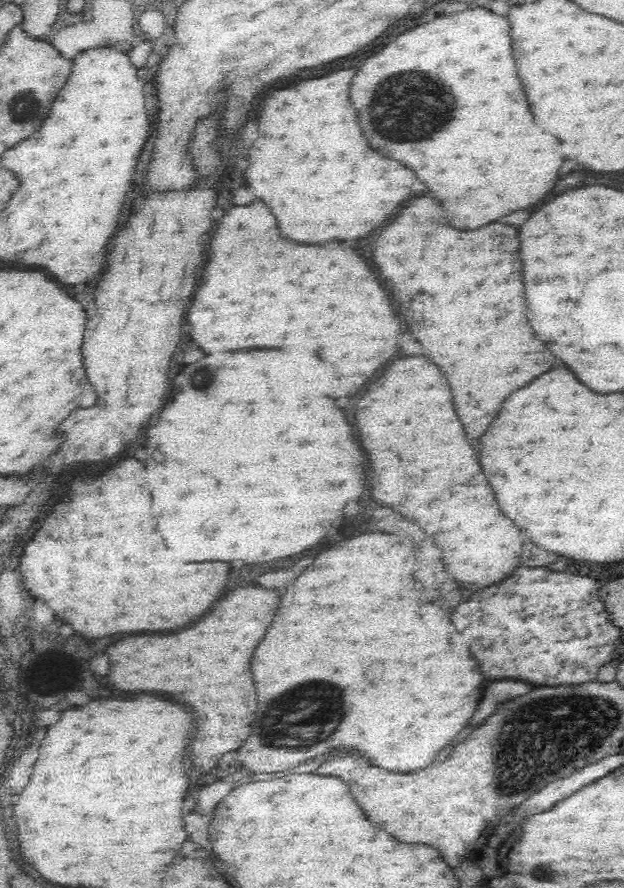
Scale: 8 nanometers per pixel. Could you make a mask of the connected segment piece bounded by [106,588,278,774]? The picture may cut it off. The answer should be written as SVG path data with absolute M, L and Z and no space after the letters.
M250 588L250 592L246 590L244 594L240 592L238 596L250 596L250 600L254 598L254 604L244 604L244 600L236 598L236 592L230 592L224 600L218 600L214 608L210 608L210 614L200 624L196 624L190 630L172 636L126 638L106 650L106 656L110 658L110 682L118 690L130 688L130 692L144 690L144 692L166 692L166 694L186 692L186 704L194 708L194 738L192 738L194 766L202 768L204 774L207 774L210 768L218 766L220 758L226 752L238 750L250 734L250 726L256 716L256 692L250 676L250 660L254 648L262 640L264 632L270 628L278 608L276 592L266 592L266 590L260 592L258 588Z

